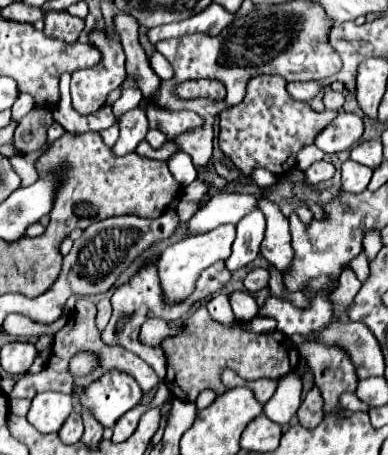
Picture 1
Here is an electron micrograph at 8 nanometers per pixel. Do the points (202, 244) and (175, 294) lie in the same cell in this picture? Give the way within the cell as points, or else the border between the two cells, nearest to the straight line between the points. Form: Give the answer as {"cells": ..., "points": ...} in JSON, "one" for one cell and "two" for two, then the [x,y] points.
{"cells":"one","points":[[191,269]]}

